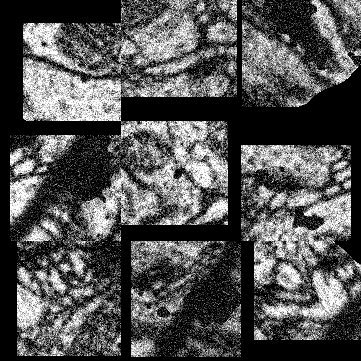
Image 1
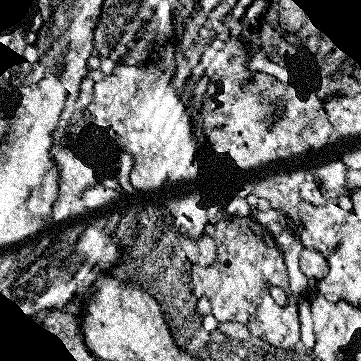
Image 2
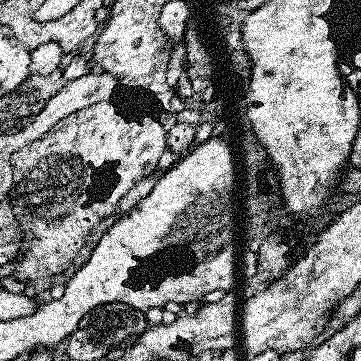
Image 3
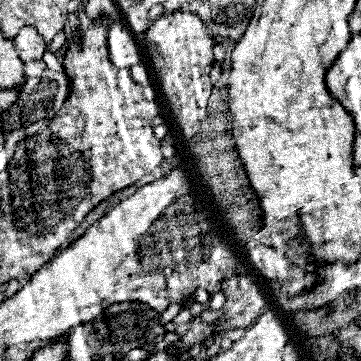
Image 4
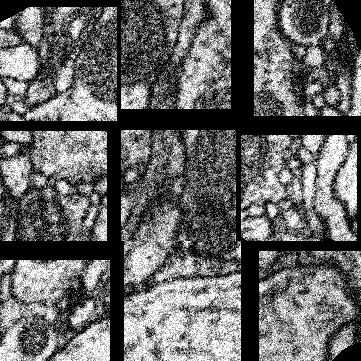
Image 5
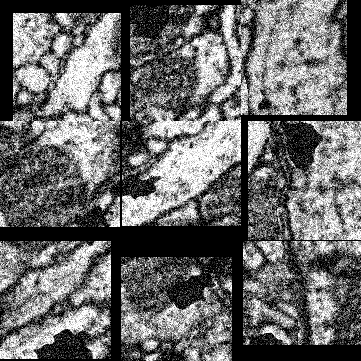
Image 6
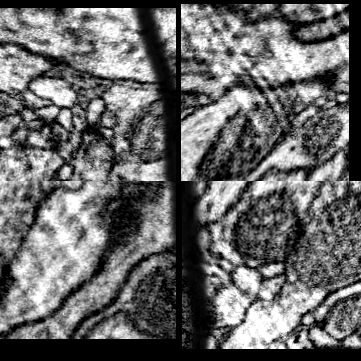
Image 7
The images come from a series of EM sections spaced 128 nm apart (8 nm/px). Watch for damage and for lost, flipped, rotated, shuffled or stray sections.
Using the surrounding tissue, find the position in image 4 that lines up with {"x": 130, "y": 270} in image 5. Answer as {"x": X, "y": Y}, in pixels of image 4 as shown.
{"x": 203, "y": 117}

